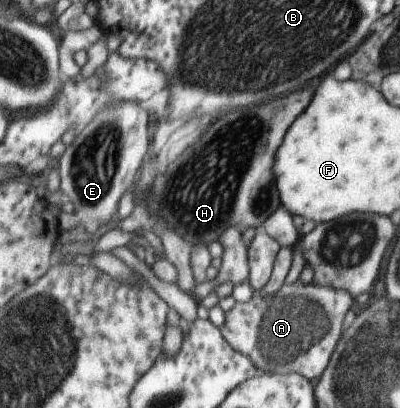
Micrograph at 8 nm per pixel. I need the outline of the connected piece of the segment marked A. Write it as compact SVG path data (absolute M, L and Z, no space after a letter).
M300 280L292 284L283 284L277 293L265 296L265 293L256 291L247 302L236 302L233 309L225 314L225 325L220 331L232 345L234 350L248 355L259 371L276 374L298 373L306 378L317 379L324 375L325 369L335 355L337 341L341 337L341 325L347 309L353 305L351 293L345 289L333 289L331 285L303 284Z

